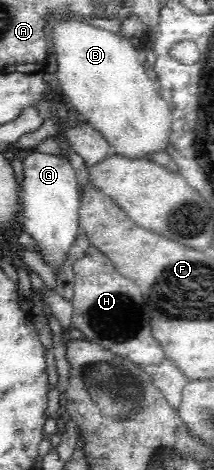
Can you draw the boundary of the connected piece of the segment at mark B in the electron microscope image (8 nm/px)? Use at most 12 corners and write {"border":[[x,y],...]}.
{"border":[[52,37],[62,95],[114,153],[169,153],[172,105],[126,39]]}

